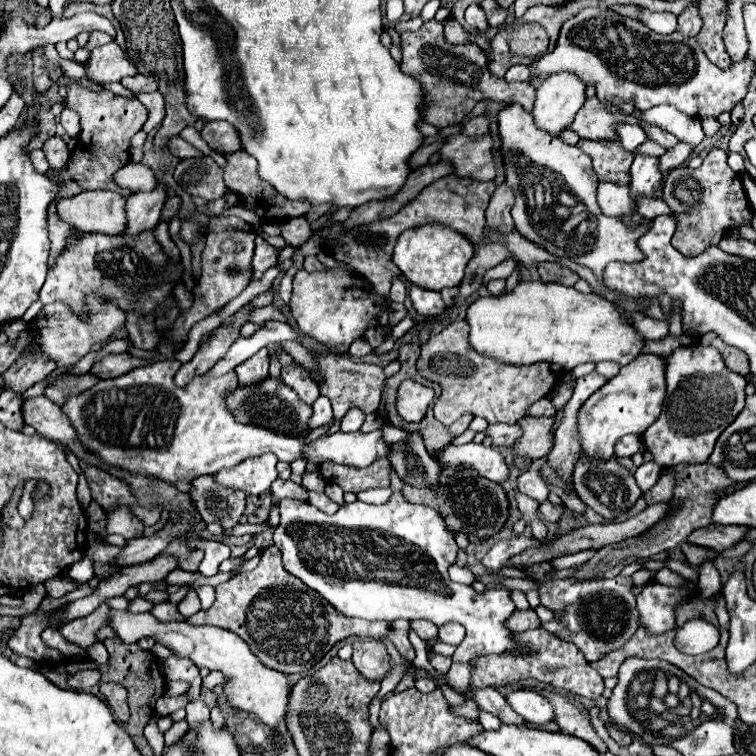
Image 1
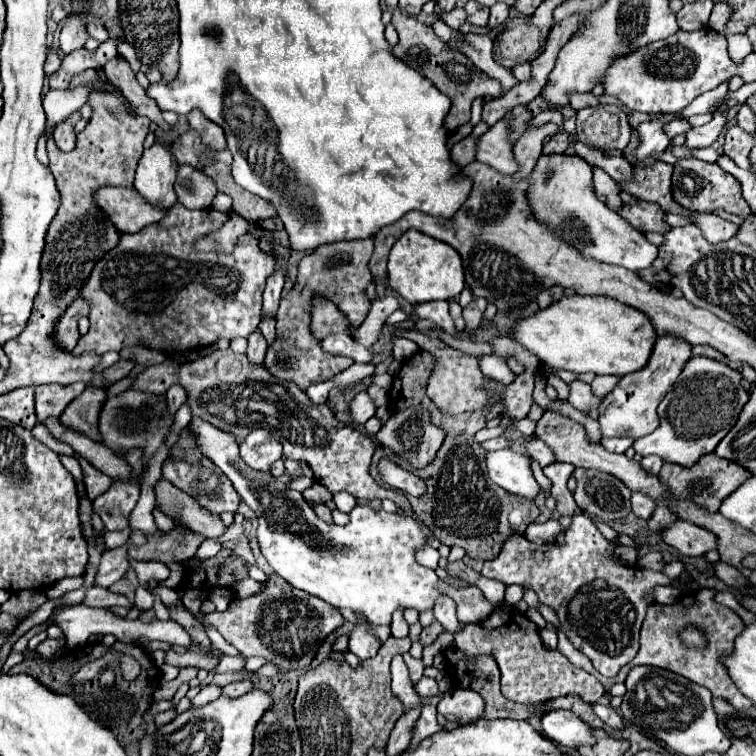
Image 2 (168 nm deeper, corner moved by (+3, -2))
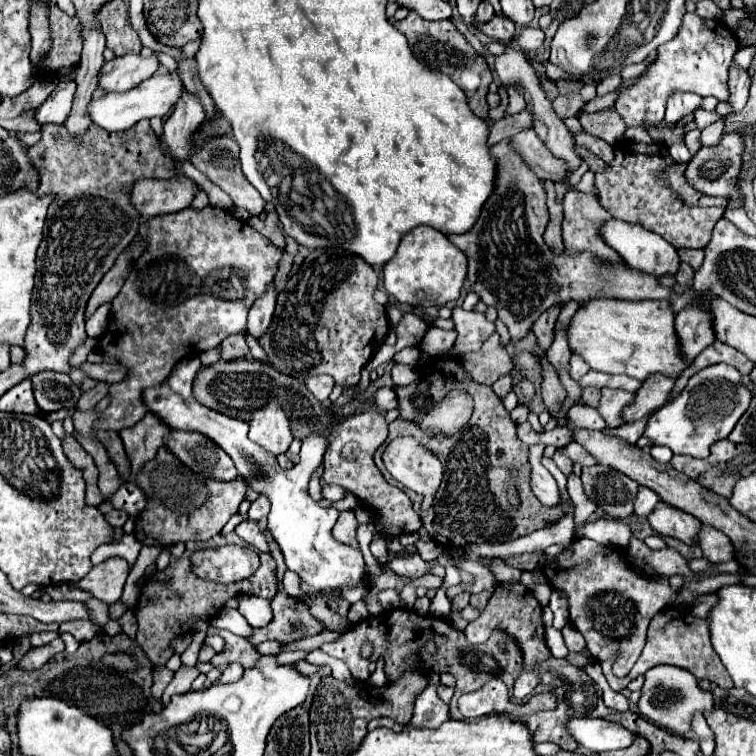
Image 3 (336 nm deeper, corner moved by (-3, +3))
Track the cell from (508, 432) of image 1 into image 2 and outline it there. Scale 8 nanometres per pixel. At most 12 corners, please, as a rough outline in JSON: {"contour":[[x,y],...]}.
{"contour":[[524,437],[524,449],[532,459],[546,467],[556,461],[540,439]]}

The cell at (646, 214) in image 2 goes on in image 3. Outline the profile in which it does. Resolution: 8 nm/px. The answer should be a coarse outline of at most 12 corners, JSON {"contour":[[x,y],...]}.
{"contour":[[620,140],[596,172],[600,204],[676,250],[704,248],[722,208],[660,178],[664,144]]}

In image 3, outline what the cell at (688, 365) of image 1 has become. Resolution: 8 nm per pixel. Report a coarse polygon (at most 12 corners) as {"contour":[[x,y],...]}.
{"contour":[[728,364],[702,368],[644,436],[706,458],[752,400]]}

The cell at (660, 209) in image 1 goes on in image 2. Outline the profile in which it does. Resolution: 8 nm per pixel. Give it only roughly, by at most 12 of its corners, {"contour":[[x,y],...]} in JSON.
{"contour":[[696,213],[688,219],[712,241],[728,241],[738,225],[714,215]]}

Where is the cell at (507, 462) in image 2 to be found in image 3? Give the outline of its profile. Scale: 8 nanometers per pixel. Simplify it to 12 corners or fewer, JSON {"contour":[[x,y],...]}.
{"contour":[[544,444],[530,446],[532,492],[544,506],[560,506],[560,488],[542,466]]}

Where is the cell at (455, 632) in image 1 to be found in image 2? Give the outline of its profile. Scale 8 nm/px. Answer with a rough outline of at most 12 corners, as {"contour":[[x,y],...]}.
{"contour":[[440,597],[434,617],[444,631],[462,629],[456,619],[456,605],[450,597]]}

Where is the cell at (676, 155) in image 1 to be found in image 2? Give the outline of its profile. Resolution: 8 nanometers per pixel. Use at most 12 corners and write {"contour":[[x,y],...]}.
{"contour":[[726,113],[684,133],[690,151],[710,147],[726,125]]}

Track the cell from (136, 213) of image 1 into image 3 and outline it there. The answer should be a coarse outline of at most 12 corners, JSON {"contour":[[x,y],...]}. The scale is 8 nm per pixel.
{"contour":[[182,90],[164,122],[172,158],[190,156],[190,140],[204,122],[200,100]]}

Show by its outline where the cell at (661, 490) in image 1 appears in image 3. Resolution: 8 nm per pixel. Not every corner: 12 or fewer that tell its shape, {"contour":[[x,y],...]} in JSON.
{"contour":[[640,486],[634,500],[634,514],[648,516],[660,496]]}

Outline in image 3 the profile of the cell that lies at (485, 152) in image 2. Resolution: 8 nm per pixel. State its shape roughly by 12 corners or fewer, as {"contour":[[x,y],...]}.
{"contour":[[534,130],[512,136],[524,162],[540,180],[570,176],[566,160],[542,144]]}

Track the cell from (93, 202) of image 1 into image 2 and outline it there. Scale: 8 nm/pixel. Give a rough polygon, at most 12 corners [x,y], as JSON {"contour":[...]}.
{"contour":[[100,187],[96,205],[120,233],[164,217],[136,189]]}

